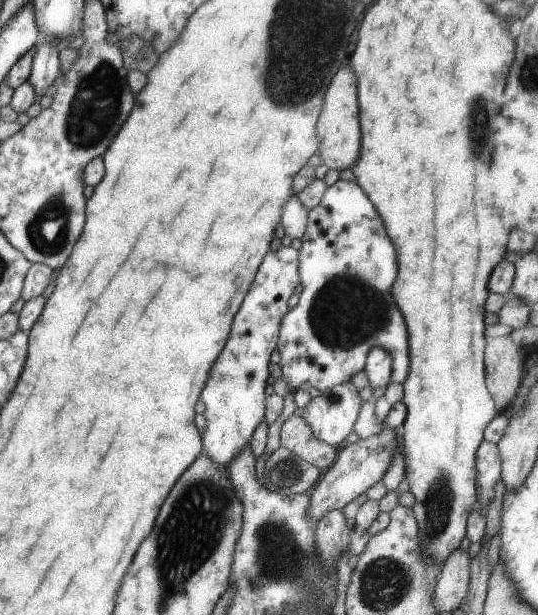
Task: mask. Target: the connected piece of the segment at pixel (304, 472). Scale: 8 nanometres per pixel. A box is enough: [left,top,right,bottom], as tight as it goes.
[262,447,321,495]

